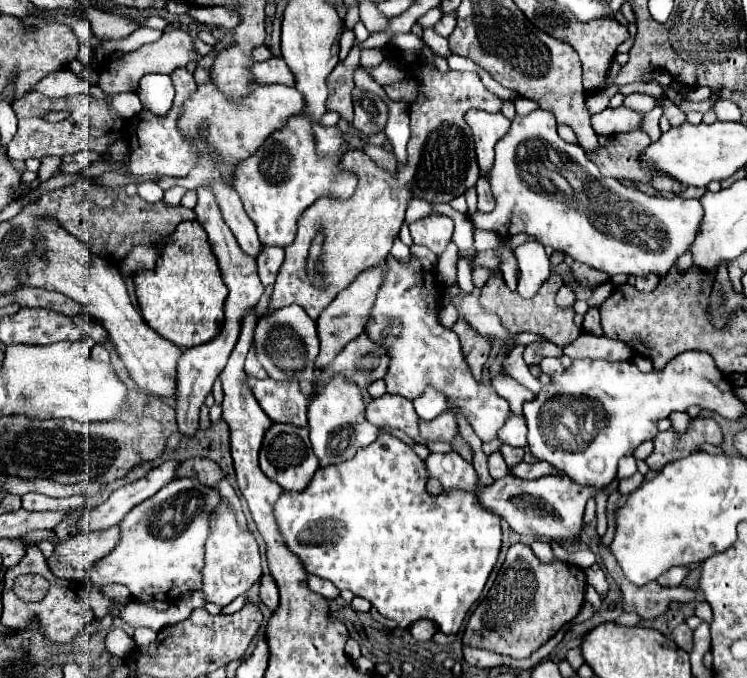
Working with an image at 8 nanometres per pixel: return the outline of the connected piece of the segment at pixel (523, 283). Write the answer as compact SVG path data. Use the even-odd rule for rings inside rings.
M534 240L520 244L514 250L514 256L516 256L520 272L522 272L522 276L518 280L518 294L522 298L532 298L538 294L540 286L550 276L550 260L544 252L544 246Z

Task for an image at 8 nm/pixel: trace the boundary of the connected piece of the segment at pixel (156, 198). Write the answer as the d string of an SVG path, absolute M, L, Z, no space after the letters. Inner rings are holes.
M140 182L138 184L138 194L146 202L160 202L162 196L164 196L164 190L158 184L154 184L154 182Z

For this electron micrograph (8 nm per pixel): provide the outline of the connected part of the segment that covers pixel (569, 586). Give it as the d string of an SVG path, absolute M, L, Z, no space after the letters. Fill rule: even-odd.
M518 542L510 546L504 568L498 572L486 600L472 612L462 642L510 658L528 658L546 644L566 622L570 622L584 604L586 574L578 566L564 562L542 564L530 546ZM526 568L526 570L510 570Z

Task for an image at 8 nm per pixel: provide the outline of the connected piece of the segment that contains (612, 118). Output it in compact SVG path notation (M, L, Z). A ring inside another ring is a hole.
M622 104L618 108L606 108L604 112L592 116L592 126L594 126L596 134L608 136L614 132L638 130L638 126L642 124L642 118L644 118L644 114Z

